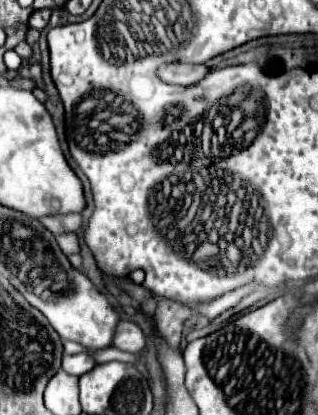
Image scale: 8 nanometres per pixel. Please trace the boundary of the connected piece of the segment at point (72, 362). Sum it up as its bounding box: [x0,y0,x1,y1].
[62,354,96,376]

